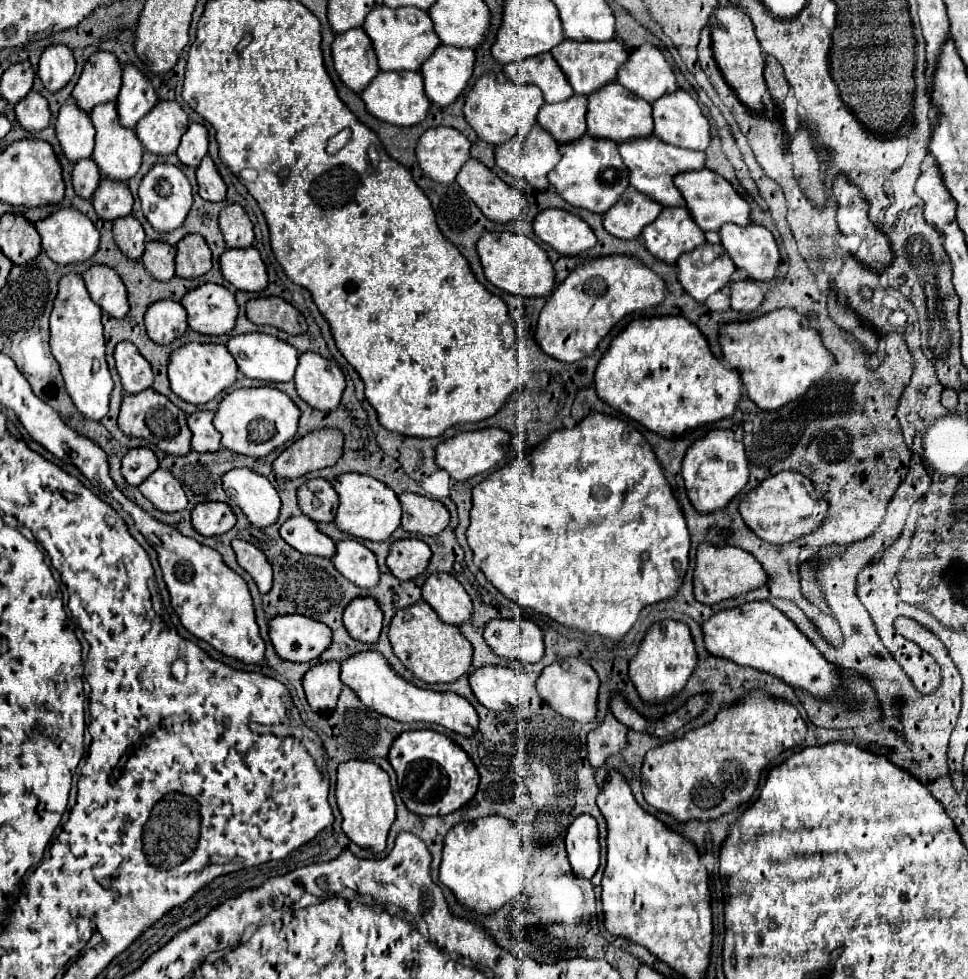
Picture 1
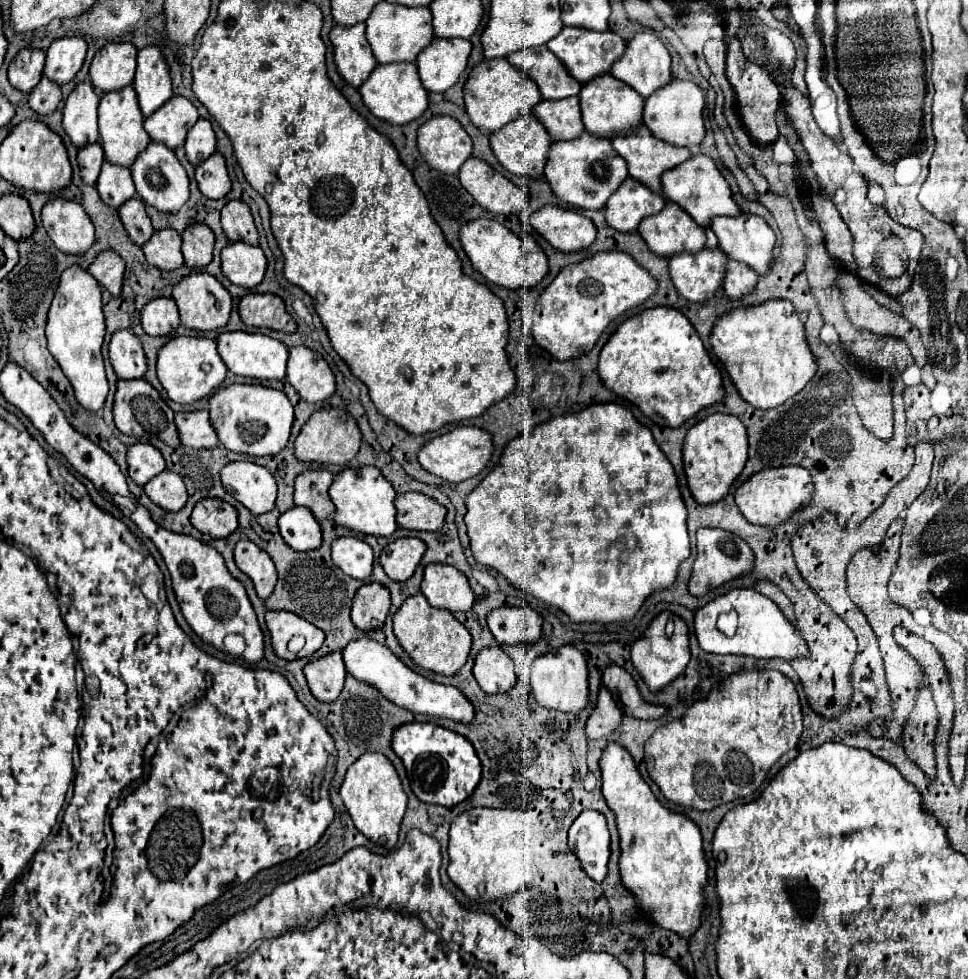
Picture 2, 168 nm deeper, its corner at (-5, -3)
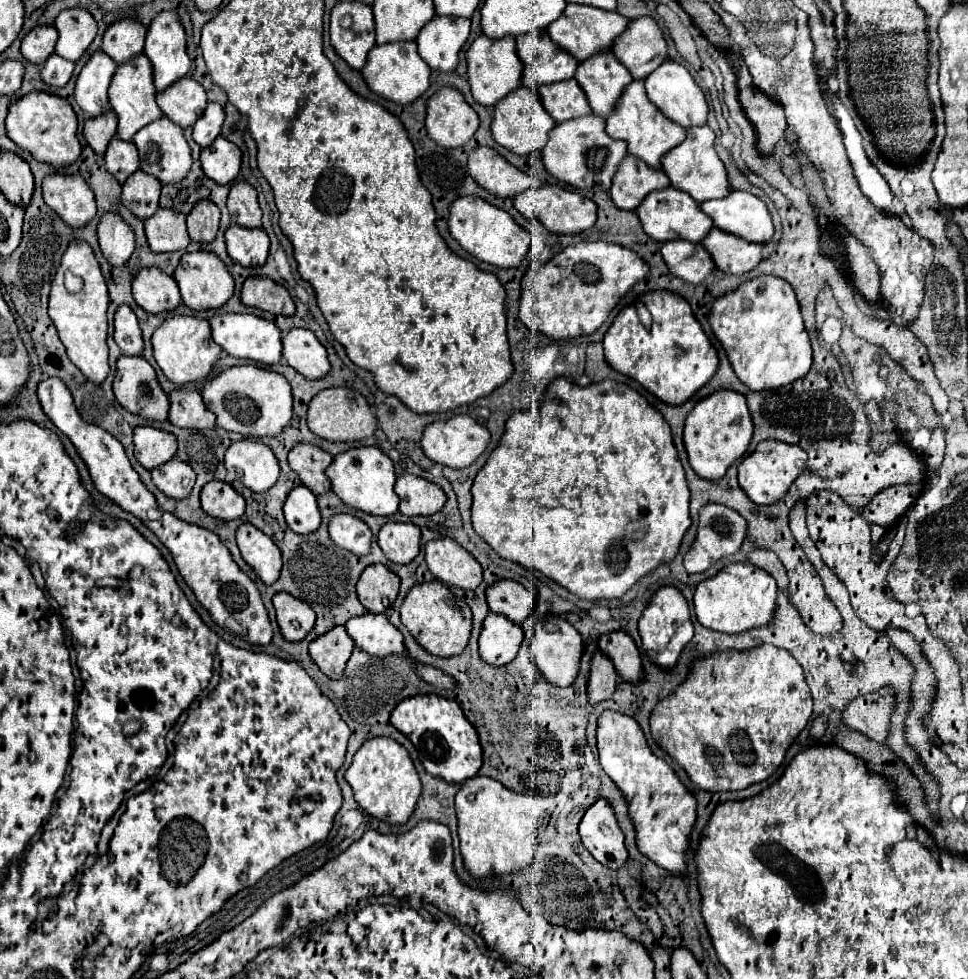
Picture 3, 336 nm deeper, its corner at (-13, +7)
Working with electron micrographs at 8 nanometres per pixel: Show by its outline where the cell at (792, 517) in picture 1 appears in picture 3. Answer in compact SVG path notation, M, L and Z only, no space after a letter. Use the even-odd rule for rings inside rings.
M761 441L757 449L749 457L745 457L743 463L739 465L739 485L753 503L773 505L787 493L793 481L805 471L803 469L805 463L807 463L807 453L801 447L781 441Z

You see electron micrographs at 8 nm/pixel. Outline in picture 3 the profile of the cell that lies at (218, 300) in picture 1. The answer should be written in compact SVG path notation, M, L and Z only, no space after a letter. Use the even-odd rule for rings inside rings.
M195 251L185 253L181 257L179 267L175 269L175 281L181 291L183 303L193 311L207 311L207 309L221 309L233 297L233 277L229 275L225 263L209 251Z

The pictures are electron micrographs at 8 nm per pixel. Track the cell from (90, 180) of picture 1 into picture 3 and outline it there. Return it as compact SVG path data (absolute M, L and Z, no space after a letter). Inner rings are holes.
M109 111L101 117L89 119L85 123L83 137L97 155L103 155L107 151L111 139L115 137L115 129L117 129L117 117L113 117L113 113Z

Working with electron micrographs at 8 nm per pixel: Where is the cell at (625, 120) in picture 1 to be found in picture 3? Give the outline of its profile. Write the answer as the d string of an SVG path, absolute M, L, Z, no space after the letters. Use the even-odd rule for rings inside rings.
M601 53L601 57L579 63L575 79L585 91L593 113L603 119L615 111L619 97L633 81L613 53Z

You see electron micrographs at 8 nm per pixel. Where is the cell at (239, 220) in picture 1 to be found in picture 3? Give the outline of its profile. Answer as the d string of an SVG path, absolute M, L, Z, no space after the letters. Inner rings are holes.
M241 181L233 185L227 197L227 209L233 223L249 229L261 227L261 209L257 203L257 191L249 183Z

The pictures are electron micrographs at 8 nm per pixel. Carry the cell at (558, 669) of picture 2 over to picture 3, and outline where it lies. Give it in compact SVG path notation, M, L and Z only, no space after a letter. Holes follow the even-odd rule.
M547 617L537 623L535 635L531 641L531 655L535 657L535 663L541 669L541 673L545 675L547 683L557 685L557 687L569 687L579 675L583 651L585 651L583 639L571 623L557 619L557 617Z

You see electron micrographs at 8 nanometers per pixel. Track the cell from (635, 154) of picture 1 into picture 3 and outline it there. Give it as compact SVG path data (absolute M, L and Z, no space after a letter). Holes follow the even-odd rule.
M633 81L629 85L629 89L625 89L625 93L621 95L621 101L617 103L617 111L613 111L607 117L607 133L613 139L621 139L627 141L629 145L629 153L633 153L635 157L639 157L641 161L645 161L649 167L653 169L661 169L661 157L665 153L669 153L673 147L681 145L681 141L685 141L687 131L683 127L679 127L677 123L669 121L661 111L657 111L657 107L645 97L645 87L643 81Z

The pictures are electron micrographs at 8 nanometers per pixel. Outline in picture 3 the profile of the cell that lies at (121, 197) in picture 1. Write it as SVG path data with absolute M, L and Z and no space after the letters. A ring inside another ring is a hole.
M115 137L105 153L105 167L119 183L125 183L139 169L137 147L131 141L117 141Z

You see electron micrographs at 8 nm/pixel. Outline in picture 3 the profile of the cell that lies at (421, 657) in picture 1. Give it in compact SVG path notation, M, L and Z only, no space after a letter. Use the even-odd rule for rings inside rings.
M439 581L419 583L407 593L401 605L401 623L409 629L417 643L437 657L453 657L463 653L471 637L471 609Z

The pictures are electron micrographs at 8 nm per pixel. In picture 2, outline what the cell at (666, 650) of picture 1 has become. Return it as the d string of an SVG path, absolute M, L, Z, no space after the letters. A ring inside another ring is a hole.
M663 611L657 619L653 619L645 631L643 637L639 637L633 645L631 645L631 663L637 669L637 673L643 677L643 681L647 683L647 687L651 691L659 691L665 685L669 685L673 679L677 679L679 673L683 673L685 665L691 659L689 653L689 633L687 633L687 625L681 617L673 617L675 619L675 633L673 637L665 635L665 621L667 621L667 611Z

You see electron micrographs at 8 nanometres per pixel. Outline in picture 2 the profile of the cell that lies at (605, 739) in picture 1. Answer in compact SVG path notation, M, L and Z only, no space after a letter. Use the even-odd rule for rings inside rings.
M599 687L597 705L593 707L589 719L587 719L587 737L589 739L601 739L607 737L611 731L615 731L621 725L621 709L617 703L613 703L613 695L609 695L607 687Z

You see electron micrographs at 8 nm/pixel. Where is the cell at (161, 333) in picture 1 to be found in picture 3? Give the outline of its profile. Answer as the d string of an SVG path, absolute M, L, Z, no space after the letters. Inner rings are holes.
M157 267L141 269L141 273L137 273L133 279L133 297L151 315L175 311L181 303L175 279Z

